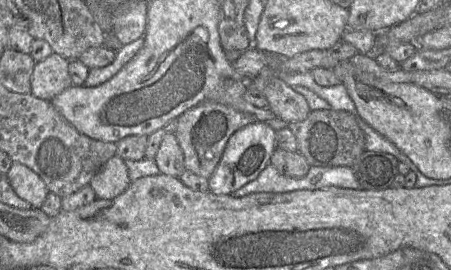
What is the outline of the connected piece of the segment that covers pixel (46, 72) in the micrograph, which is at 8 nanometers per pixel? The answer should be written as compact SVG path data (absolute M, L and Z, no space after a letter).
M52 53L34 65L30 93L40 99L51 101L56 95L73 86L68 71L70 60Z

